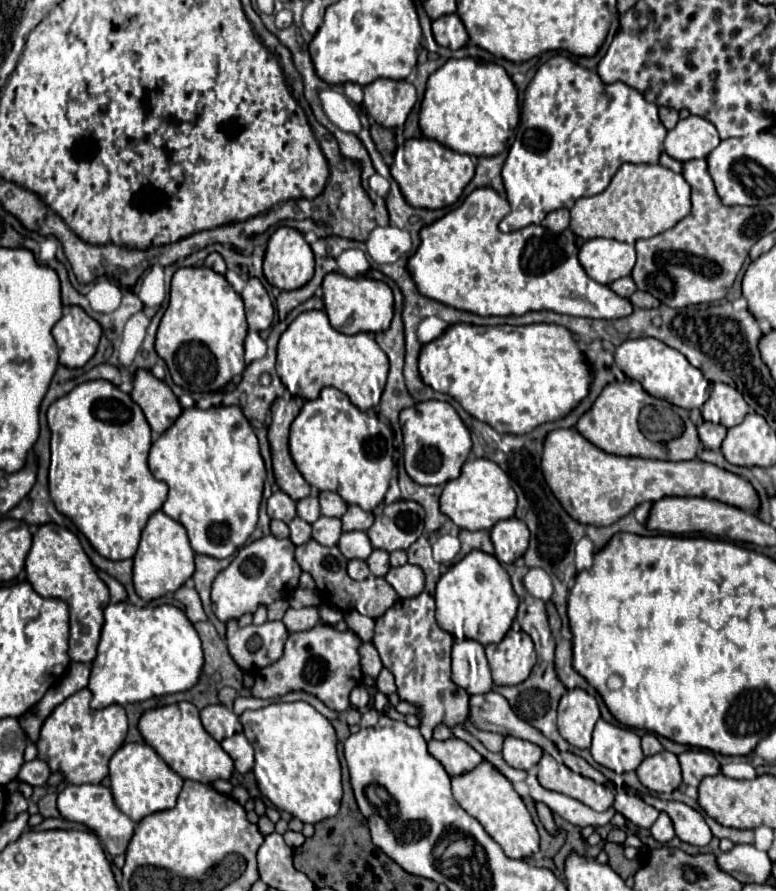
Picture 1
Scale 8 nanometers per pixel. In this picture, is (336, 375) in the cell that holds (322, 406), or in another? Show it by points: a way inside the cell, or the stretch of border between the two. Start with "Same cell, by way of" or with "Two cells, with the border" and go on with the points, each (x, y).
Two cells, with the border (302, 402), (316, 400), (324, 388), (333, 386), (340, 390), (340, 392), (344, 392), (356, 408), (363, 411), (376, 408)

